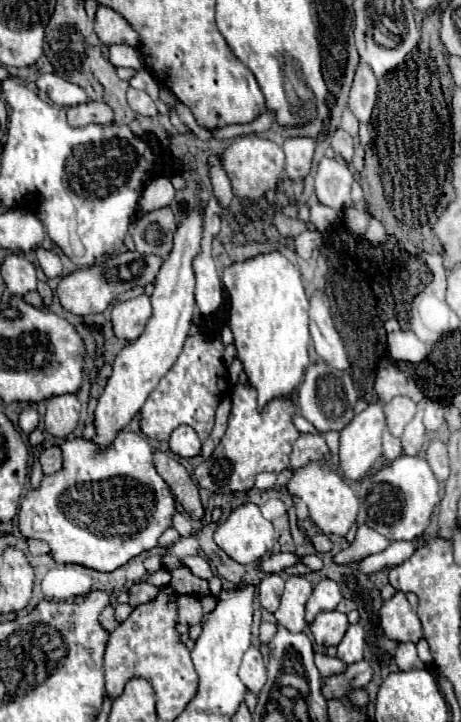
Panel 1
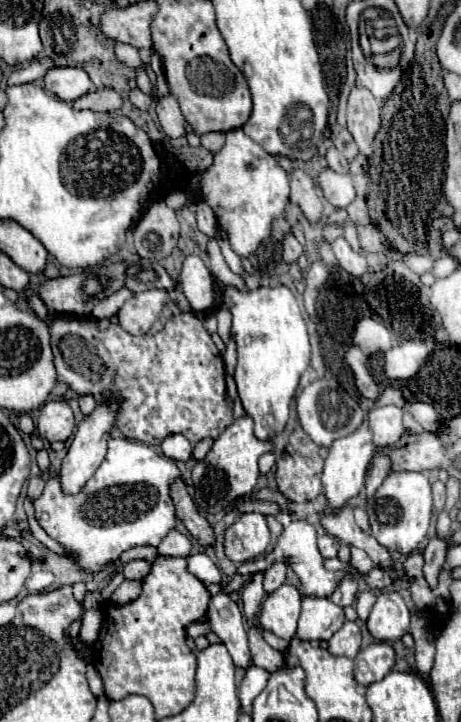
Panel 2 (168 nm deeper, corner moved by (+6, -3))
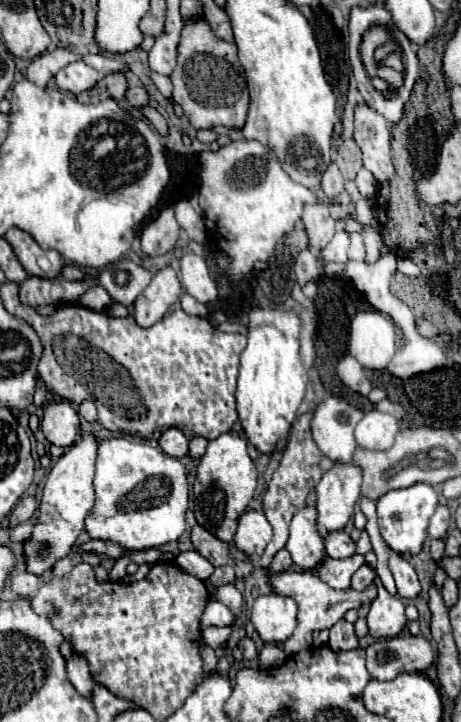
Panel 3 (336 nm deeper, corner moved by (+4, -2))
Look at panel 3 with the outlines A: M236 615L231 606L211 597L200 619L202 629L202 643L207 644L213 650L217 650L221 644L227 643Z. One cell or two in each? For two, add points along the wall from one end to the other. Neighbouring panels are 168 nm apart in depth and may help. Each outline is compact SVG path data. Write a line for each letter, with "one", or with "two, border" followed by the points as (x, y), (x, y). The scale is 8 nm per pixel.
A: two, border (232, 626), (207, 626), (202, 629)

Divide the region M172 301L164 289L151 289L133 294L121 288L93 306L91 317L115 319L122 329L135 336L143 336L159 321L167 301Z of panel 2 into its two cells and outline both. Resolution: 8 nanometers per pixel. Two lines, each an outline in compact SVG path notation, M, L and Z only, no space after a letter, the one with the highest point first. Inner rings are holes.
M121 288L119 291L115 291L107 298L101 299L98 303L93 306L91 311L91 317L95 320L99 319L115 319L116 313L119 309L127 302L127 299L134 295L133 292Z
M151 289L135 293L116 313L115 321L127 333L143 336L159 323L157 319L169 300L171 303L172 298L164 289Z

